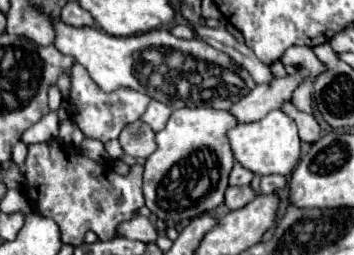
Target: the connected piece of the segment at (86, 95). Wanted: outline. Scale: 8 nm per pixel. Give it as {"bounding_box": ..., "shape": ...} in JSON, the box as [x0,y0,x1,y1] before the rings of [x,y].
{"bounding_box":[68,64,150,142],"shape":[[[74,64],[72,66],[72,88],[70,88],[70,96],[68,96],[70,108],[72,108],[72,120],[76,122],[76,126],[84,132],[84,136],[88,138],[96,138],[100,142],[108,142],[112,138],[118,138],[122,128],[130,122],[136,122],[150,98],[138,90],[130,90],[130,88],[118,88],[110,94],[106,94],[88,74],[88,70],[82,64]]]}

